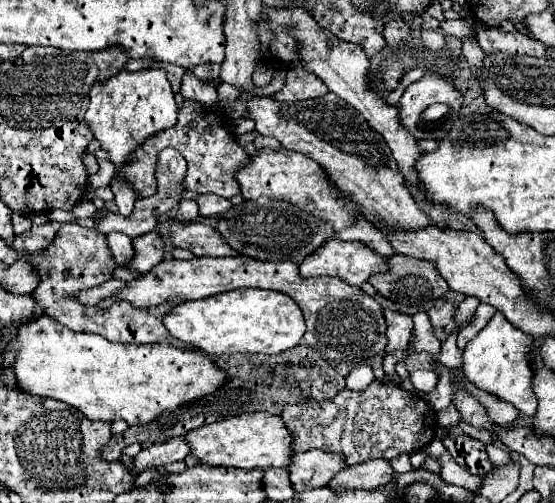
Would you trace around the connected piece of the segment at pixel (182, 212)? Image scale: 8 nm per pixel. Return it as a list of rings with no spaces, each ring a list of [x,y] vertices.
[[[190,199],[180,201],[176,219],[178,219],[180,223],[198,223],[200,215],[198,215],[198,205],[196,205],[196,201],[190,201]]]

